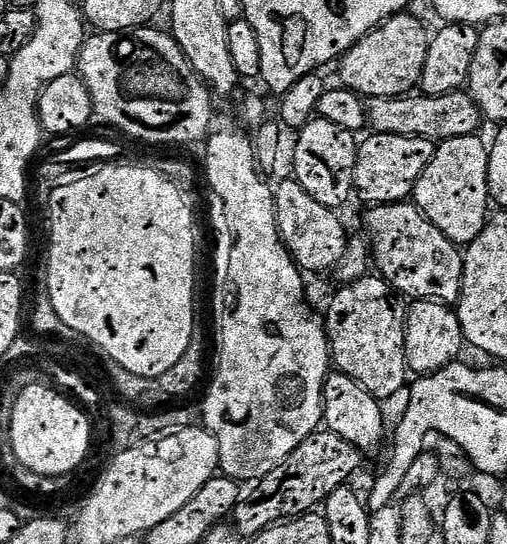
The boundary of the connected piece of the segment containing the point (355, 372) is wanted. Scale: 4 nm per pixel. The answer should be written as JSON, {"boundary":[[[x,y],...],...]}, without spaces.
{"boundary":[[[366,275],[340,287],[329,305],[329,314],[323,317],[332,364],[348,377],[354,377],[373,397],[393,397],[407,385],[403,380],[406,306],[401,306],[402,298],[380,275]]]}

